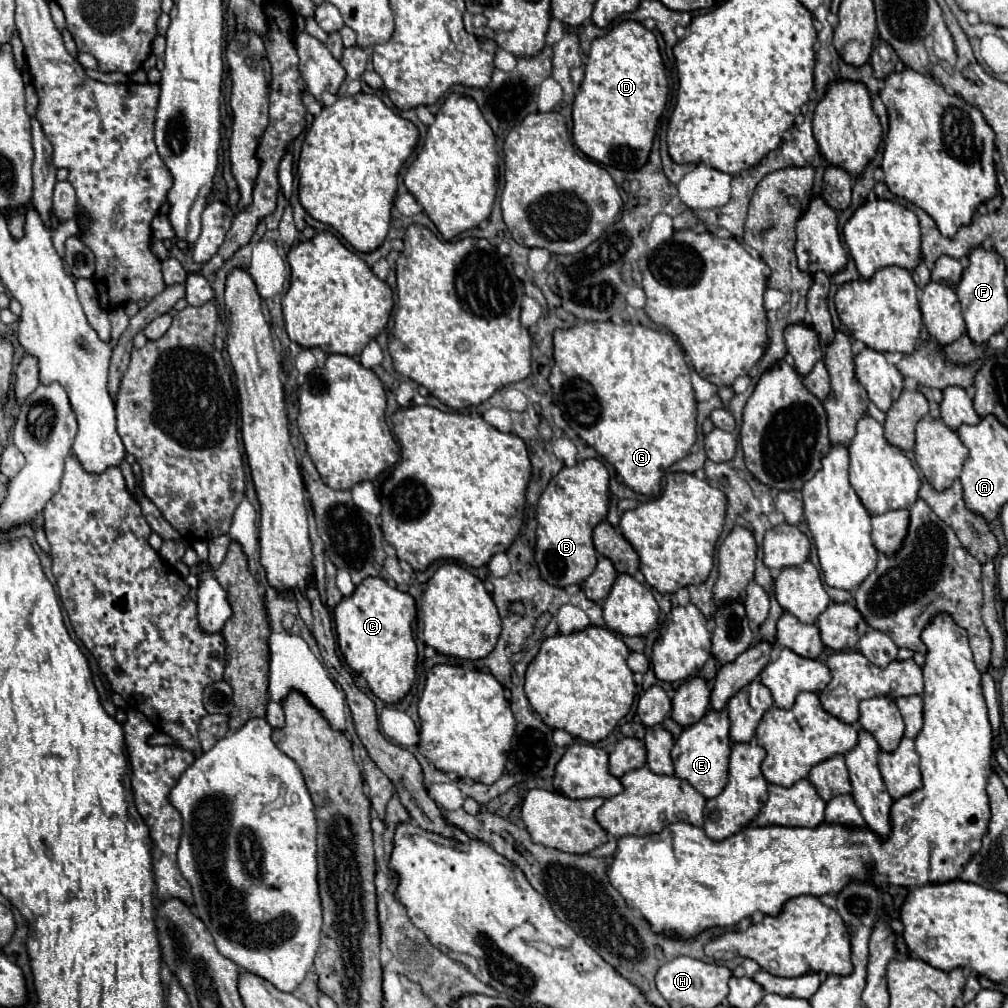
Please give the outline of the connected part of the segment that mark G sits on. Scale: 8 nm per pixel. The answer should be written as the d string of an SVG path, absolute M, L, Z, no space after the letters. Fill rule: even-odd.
M582 322L568 330L556 330L554 332L554 366L550 374L550 386L554 390L554 404L564 412L564 418L568 426L586 440L588 446L592 446L604 460L608 460L618 474L624 478L626 486L632 488L638 494L644 496L658 496L660 494L660 480L664 472L678 460L686 458L692 444L696 442L696 398L690 382L690 368L684 360L682 348L676 344L674 336L670 332L656 332L640 324L612 324L612 322Z

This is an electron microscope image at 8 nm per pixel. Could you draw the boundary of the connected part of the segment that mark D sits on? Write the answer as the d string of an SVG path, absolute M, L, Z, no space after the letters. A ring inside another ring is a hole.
M634 20L620 22L606 36L600 36L592 42L588 62L586 62L586 74L572 106L574 144L588 158L604 166L614 166L624 172L638 170L646 164L650 156L658 118L664 112L666 98L668 98L668 80L666 80L656 36L648 28L644 28L640 22L634 22Z

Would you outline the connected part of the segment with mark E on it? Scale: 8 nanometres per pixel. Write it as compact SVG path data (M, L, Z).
M708 710L702 720L682 730L680 738L676 740L672 748L672 760L674 760L674 776L686 780L696 792L700 792L706 800L718 796L728 780L728 756L732 742L728 738L730 730L730 718L726 710Z

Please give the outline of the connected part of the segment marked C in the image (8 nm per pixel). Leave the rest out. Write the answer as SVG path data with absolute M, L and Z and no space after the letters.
M366 578L366 580L354 590L352 596L342 598L342 602L334 608L334 620L336 620L338 646L340 646L340 652L342 652L344 660L346 660L346 664L348 664L354 672L358 672L358 674L368 682L368 688L374 692L376 698L380 698L380 700L386 702L386 704L396 704L396 702L400 702L400 700L410 692L410 688L412 688L412 684L414 684L414 680L416 680L417 646L414 641L414 634L412 634L412 623L416 620L416 602L414 602L414 598L412 598L408 592L400 592L398 588L390 588L390 586L386 584L386 580L382 580L382 578Z

